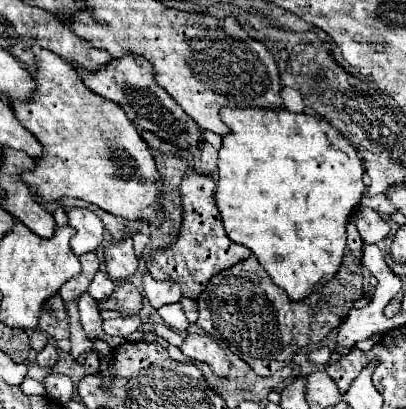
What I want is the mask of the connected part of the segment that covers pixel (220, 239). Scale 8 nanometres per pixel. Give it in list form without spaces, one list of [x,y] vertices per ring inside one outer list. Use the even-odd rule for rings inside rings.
[[[187,168],[179,190],[181,190],[181,206],[183,206],[181,230],[169,246],[159,248],[149,256],[147,270],[151,272],[151,276],[157,276],[157,280],[177,282],[183,290],[183,296],[197,300],[199,292],[205,288],[207,280],[215,272],[221,272],[223,268],[229,268],[231,264],[245,260],[251,254],[251,250],[227,238],[225,228],[219,220],[219,210],[215,208],[215,200],[211,200],[215,192],[215,180],[211,176],[197,174],[193,168]]]

